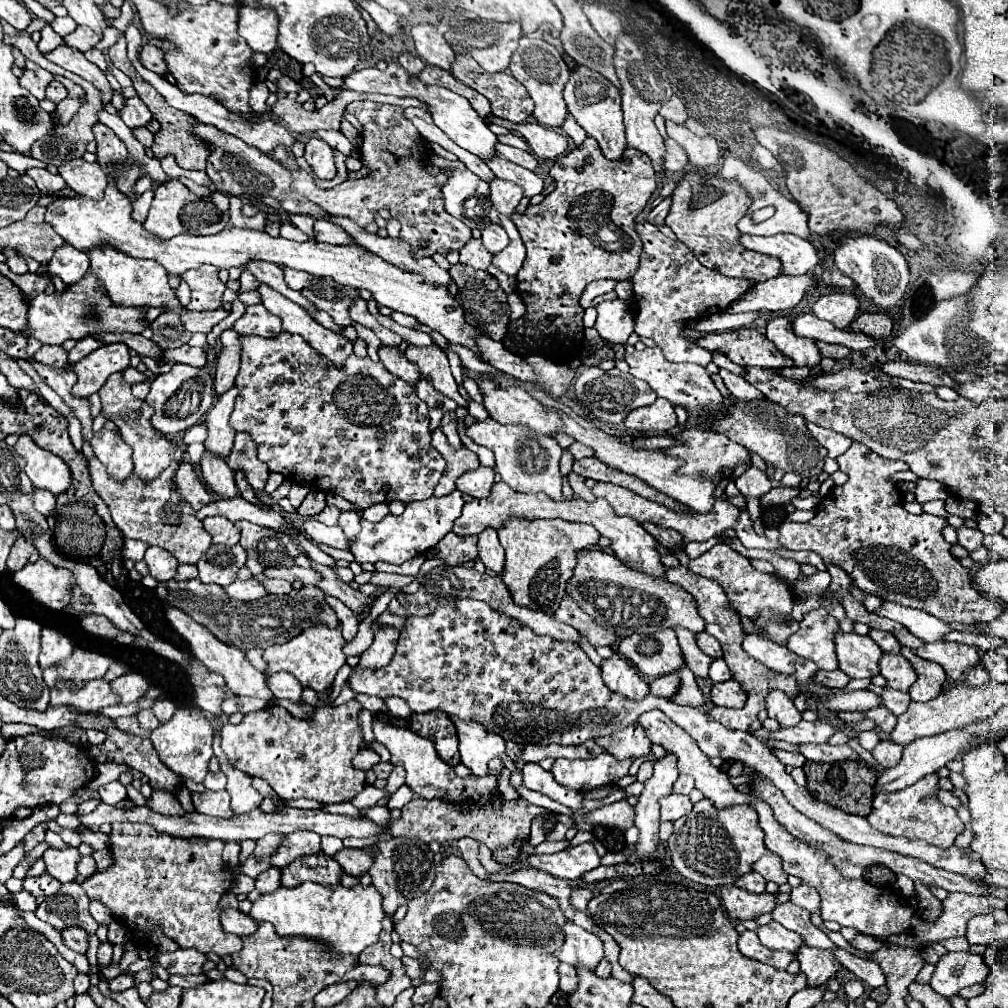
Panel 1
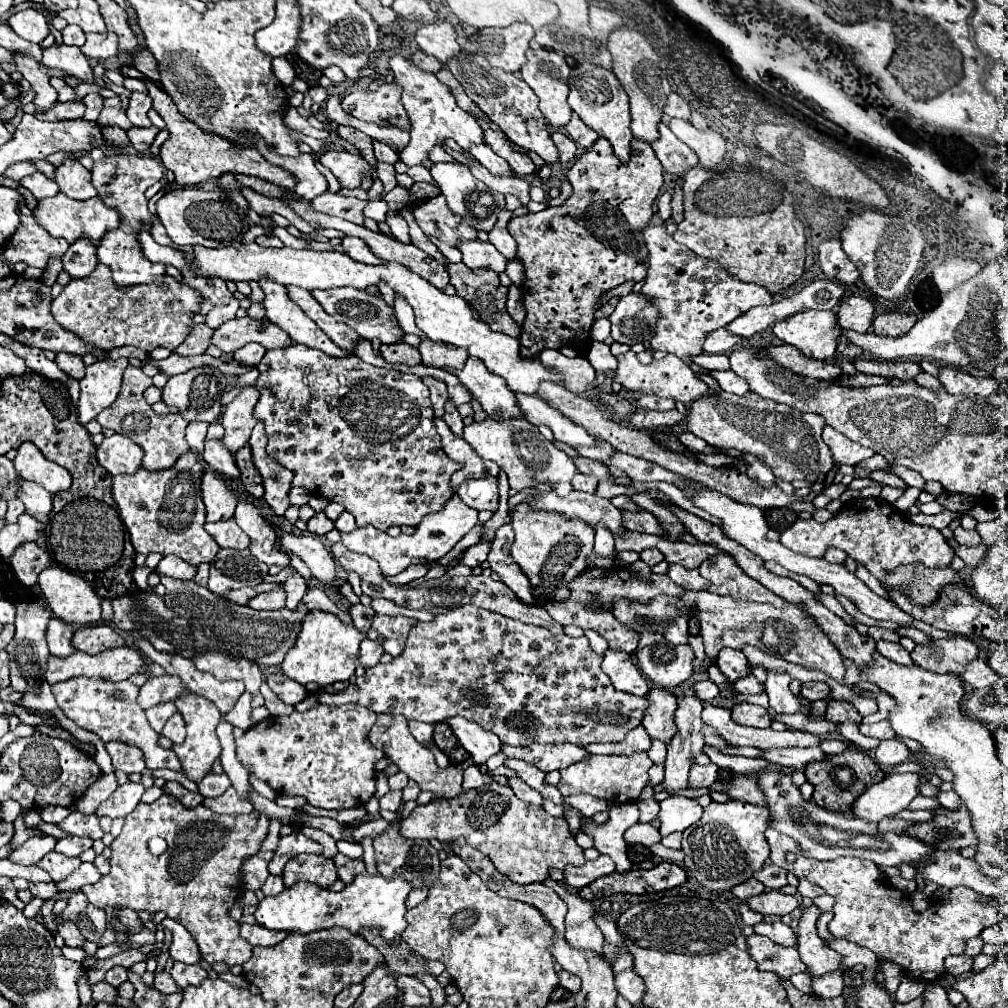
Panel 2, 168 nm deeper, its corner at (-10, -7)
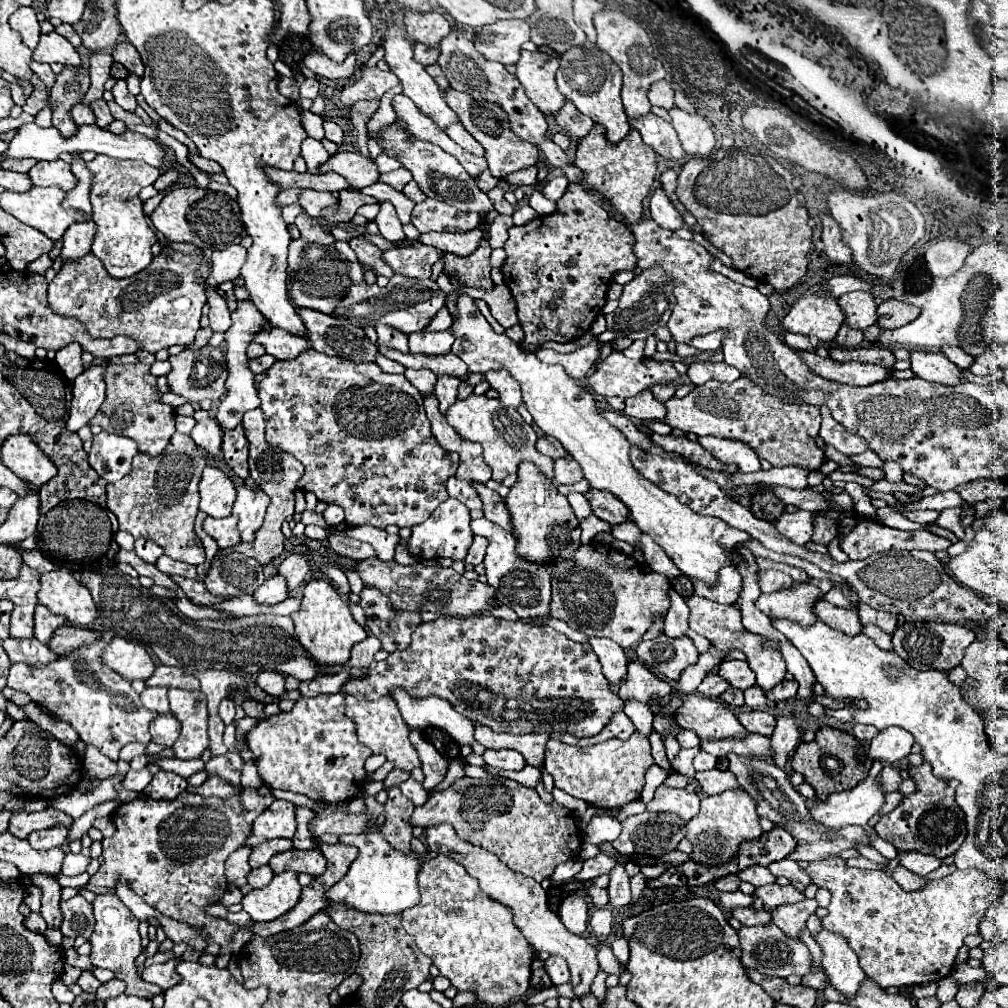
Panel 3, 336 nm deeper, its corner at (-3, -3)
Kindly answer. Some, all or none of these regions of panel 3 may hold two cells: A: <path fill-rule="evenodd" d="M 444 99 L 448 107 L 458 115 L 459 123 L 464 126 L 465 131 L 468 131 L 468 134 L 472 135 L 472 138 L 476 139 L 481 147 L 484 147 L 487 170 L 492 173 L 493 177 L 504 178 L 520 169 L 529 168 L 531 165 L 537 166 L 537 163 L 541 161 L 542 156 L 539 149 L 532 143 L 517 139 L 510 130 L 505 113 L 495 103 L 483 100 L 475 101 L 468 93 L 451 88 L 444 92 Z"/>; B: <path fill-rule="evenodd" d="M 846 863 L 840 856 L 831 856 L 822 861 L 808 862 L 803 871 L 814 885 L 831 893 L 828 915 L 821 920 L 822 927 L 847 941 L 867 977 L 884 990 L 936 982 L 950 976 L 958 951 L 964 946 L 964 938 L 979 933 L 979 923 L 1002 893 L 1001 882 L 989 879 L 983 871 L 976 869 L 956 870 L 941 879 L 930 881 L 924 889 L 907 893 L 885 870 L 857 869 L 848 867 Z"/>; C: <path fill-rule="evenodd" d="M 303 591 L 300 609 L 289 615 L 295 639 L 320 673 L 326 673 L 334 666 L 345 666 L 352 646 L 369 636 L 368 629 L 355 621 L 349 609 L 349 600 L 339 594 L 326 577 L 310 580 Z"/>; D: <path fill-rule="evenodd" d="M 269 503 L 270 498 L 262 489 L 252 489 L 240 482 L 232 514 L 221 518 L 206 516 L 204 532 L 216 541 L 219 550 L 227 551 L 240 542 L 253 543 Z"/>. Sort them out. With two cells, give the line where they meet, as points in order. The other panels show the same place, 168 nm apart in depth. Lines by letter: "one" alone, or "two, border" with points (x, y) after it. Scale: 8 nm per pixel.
A: one
B: one
C: one
D: two, border (231, 515), (236, 519), (236, 528), (241, 541)

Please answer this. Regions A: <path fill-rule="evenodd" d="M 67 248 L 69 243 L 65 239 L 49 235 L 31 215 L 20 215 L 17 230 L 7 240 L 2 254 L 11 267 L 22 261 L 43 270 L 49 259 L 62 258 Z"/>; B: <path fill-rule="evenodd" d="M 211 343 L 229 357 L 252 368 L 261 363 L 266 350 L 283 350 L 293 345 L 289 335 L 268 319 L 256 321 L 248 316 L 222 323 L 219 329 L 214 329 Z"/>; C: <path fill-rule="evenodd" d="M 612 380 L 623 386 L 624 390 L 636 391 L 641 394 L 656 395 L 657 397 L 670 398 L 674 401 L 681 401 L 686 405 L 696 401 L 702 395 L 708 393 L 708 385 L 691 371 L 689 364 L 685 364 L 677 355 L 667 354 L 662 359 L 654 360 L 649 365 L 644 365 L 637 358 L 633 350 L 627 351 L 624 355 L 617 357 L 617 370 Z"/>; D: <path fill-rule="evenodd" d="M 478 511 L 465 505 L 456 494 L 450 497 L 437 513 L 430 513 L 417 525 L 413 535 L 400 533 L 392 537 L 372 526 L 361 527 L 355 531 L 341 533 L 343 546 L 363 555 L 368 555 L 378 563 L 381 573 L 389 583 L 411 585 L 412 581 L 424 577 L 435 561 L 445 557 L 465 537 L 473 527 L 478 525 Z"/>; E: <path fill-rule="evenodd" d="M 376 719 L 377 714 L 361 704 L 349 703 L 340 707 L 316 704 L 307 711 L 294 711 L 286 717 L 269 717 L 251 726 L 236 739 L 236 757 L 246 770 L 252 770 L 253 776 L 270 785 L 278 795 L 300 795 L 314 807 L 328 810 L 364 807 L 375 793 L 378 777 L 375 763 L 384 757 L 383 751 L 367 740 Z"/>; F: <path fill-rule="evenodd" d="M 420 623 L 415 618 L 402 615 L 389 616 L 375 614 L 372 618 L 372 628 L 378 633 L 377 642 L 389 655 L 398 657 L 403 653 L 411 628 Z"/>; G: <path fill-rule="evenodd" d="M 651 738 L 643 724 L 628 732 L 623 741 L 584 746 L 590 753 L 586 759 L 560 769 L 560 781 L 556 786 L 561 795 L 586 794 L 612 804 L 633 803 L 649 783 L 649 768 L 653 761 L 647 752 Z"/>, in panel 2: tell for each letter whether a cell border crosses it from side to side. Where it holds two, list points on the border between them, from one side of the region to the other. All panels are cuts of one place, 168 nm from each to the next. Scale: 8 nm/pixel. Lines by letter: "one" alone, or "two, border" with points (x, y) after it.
A: one
B: two, border (265, 350), (257, 342), (248, 342), (241, 346), (232, 356)
C: one
D: two, border (430, 566), (428, 564), (415, 563), (396, 574), (386, 576)
E: one
F: one
G: two, border (645, 752), (639, 751), (633, 754), (590, 754)

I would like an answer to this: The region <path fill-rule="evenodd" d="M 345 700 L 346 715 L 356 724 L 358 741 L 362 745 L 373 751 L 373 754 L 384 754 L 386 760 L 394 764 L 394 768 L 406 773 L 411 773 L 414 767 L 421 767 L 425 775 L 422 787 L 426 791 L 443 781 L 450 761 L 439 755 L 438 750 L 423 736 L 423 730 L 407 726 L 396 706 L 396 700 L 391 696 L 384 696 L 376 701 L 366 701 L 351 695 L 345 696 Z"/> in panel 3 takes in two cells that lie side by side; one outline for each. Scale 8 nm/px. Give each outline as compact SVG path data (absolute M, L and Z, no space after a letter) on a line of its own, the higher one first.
M351 695L345 696L345 700L346 715L356 724L358 741L362 745L373 751L373 754L384 754L386 760L394 764L394 768L406 773L411 773L414 767L421 767L420 756L408 737L409 726L402 719L396 700L391 696L384 696L376 701L366 701Z
M409 728L408 737L421 759L421 770L425 775L422 787L430 791L443 781L450 761L439 755L438 750L423 736L423 730Z

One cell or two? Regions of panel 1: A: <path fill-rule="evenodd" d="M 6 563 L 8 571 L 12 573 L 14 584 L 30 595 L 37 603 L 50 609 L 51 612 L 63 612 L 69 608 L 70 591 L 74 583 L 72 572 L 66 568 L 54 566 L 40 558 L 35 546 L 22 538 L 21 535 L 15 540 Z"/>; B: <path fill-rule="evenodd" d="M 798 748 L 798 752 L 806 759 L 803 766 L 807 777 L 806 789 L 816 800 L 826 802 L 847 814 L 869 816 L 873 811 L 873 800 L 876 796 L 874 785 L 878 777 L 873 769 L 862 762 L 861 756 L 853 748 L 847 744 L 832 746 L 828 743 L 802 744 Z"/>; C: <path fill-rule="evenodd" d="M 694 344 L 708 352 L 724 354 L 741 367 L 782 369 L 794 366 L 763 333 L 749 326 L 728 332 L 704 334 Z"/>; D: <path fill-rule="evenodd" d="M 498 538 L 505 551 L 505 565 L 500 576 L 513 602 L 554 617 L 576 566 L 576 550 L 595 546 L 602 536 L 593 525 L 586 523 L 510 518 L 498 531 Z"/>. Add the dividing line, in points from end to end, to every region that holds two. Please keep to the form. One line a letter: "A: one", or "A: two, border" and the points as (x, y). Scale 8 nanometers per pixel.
A: two, border (40, 558), (23, 565), (12, 573)
B: two, border (806, 761), (833, 763), (850, 759), (862, 762)
C: one
D: one

